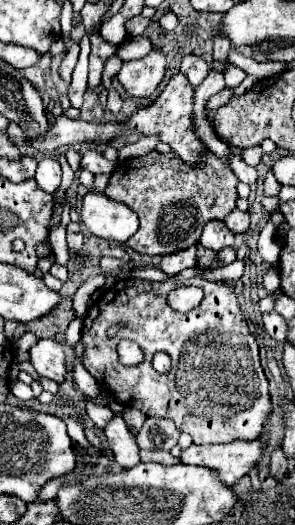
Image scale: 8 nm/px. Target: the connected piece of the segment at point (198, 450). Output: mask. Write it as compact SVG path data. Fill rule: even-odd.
M234 440L228 444L208 444L196 446L192 444L180 456L184 464L208 466L216 470L226 484L238 482L252 468L258 466L258 460L266 452L266 440Z

